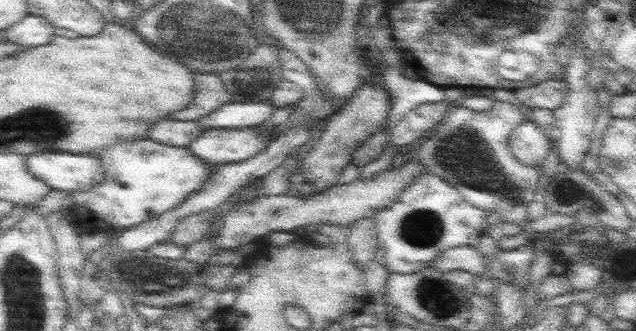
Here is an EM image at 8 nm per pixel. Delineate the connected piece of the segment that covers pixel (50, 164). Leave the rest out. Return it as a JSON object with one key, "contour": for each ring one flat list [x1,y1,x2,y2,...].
{"contour":[[40,153,26,156,26,161,28,169,44,183,70,194,88,191,105,180,105,167,94,154]]}

